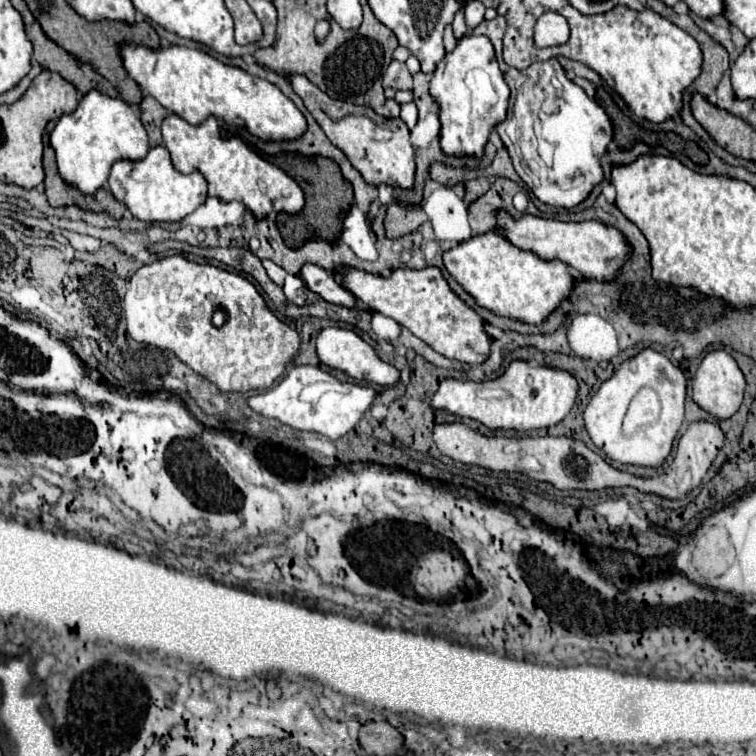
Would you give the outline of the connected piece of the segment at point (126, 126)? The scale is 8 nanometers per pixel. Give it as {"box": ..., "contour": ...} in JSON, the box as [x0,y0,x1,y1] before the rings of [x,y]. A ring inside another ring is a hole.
{"box":[50,89,150,195],"contour":[[[96,89],[82,95],[72,113],[66,113],[58,119],[50,135],[50,145],[56,151],[56,163],[62,179],[84,195],[94,195],[106,183],[114,161],[142,159],[150,149],[138,107],[118,97],[106,97]]]}

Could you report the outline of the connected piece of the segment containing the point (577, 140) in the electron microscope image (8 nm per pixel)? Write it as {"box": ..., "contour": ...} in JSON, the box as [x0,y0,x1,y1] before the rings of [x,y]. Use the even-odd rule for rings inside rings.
{"box":[474,17,612,207],"contour":[[[502,17],[484,21],[474,29],[476,35],[490,37],[504,79],[510,89],[516,89],[514,109],[510,117],[496,127],[496,131],[508,147],[516,173],[542,203],[554,207],[574,207],[588,197],[596,183],[602,181],[602,167],[598,157],[612,141],[612,123],[604,109],[594,99],[590,99],[584,89],[566,77],[562,65],[556,59],[534,63],[524,71],[506,67],[502,61],[504,31],[506,21]],[[520,79],[524,79],[522,85],[518,85]]]}

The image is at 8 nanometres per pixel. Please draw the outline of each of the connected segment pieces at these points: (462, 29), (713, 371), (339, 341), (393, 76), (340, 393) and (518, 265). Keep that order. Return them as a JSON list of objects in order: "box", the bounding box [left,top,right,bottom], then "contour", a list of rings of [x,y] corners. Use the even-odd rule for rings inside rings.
[{"box":[452,7,468,39],"contour":[[[464,7],[458,9],[458,13],[456,13],[454,21],[452,21],[452,27],[454,27],[454,35],[456,35],[456,39],[460,39],[462,35],[468,33],[468,27],[466,27],[466,21],[464,21]]]},{"box":[692,349,744,419],"contour":[[[716,349],[716,351],[710,351],[702,363],[698,365],[698,371],[694,375],[694,385],[692,385],[692,393],[694,393],[694,401],[708,413],[712,413],[714,417],[720,417],[720,419],[726,419],[726,417],[732,417],[740,403],[742,403],[742,395],[744,395],[744,375],[738,367],[738,363],[734,361],[734,357],[724,351],[724,349]]]},{"box":[316,327,400,385],"contour":[[[342,327],[322,329],[316,339],[316,351],[318,351],[318,357],[324,365],[328,365],[332,369],[340,369],[348,377],[358,379],[358,381],[370,381],[370,383],[378,383],[378,385],[396,385],[400,379],[398,369],[380,361],[376,351],[350,329],[342,329]]]},{"box":[382,61,412,89],"contour":[[[392,61],[388,71],[384,71],[382,75],[383,88],[392,87],[392,89],[410,89],[412,85],[412,75],[406,69],[406,63],[400,61]]]},{"box":[248,365,376,439],"contour":[[[296,365],[288,375],[272,389],[258,393],[248,399],[248,405],[264,415],[278,419],[292,429],[322,433],[328,439],[340,439],[362,419],[366,409],[372,405],[376,391],[366,385],[342,383],[328,371],[322,371],[316,365]]]},{"box":[444,233,572,323],"contour":[[[498,233],[474,235],[468,241],[458,243],[454,249],[444,251],[444,265],[448,273],[462,285],[466,293],[470,293],[480,307],[486,307],[498,315],[520,319],[526,323],[542,323],[572,291],[572,277],[566,273],[566,265],[562,261],[542,261],[536,253],[518,249],[510,241],[506,241]]]}]

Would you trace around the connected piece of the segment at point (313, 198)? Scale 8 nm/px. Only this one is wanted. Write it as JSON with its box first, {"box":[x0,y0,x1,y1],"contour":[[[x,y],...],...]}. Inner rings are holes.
{"box":[270,153,354,247],"contour":[[[290,153],[290,155],[274,155],[270,157],[272,163],[282,167],[304,191],[306,205],[302,213],[298,215],[288,215],[280,213],[278,215],[278,229],[282,239],[286,241],[288,247],[300,247],[306,239],[332,239],[340,233],[344,213],[348,213],[354,195],[352,195],[352,185],[342,177],[340,167],[336,161],[328,157],[304,157],[300,153]]]}

